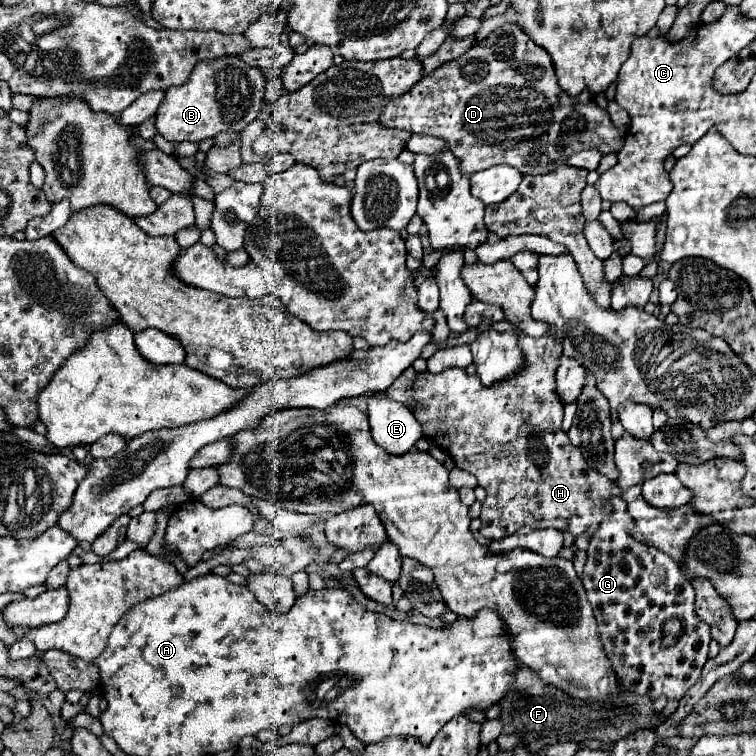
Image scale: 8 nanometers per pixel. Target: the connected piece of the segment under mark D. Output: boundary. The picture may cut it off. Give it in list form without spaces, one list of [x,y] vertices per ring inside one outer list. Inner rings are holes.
[[[505,24],[493,30],[485,42],[477,42],[463,56],[445,62],[435,72],[423,76],[409,92],[391,100],[377,120],[385,128],[441,136],[449,144],[453,156],[457,156],[463,174],[475,174],[497,164],[509,164],[523,176],[549,174],[565,164],[575,152],[597,148],[599,152],[609,154],[619,152],[625,144],[609,114],[593,102],[589,92],[575,98],[561,90],[551,56],[529,36],[525,36],[517,24]]]

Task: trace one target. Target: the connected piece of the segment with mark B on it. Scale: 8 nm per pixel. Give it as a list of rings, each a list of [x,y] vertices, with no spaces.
[[[235,56],[203,60],[183,86],[169,88],[157,110],[157,132],[171,144],[213,138],[221,132],[241,132],[253,122],[261,110],[265,92],[265,76],[259,68],[247,66]]]

